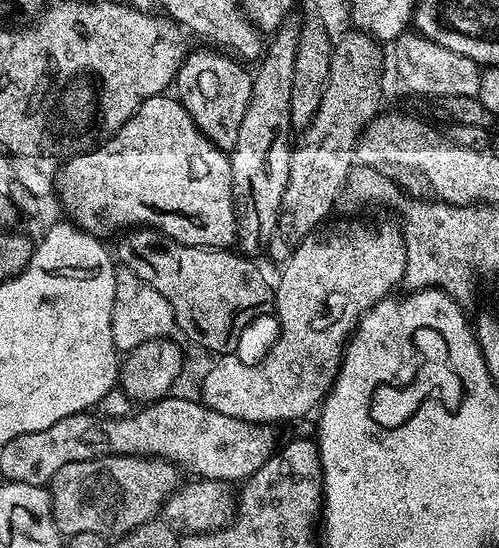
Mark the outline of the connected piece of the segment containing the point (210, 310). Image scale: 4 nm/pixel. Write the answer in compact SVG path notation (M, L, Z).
M140 226L126 231L124 235L117 244L117 252L115 248L120 267L159 290L171 306L173 323L179 332L181 328L191 343L209 352L232 353L245 327L256 316L274 307L274 289L265 281L264 274L249 261L252 259L248 255L219 248L188 248L160 232Z

